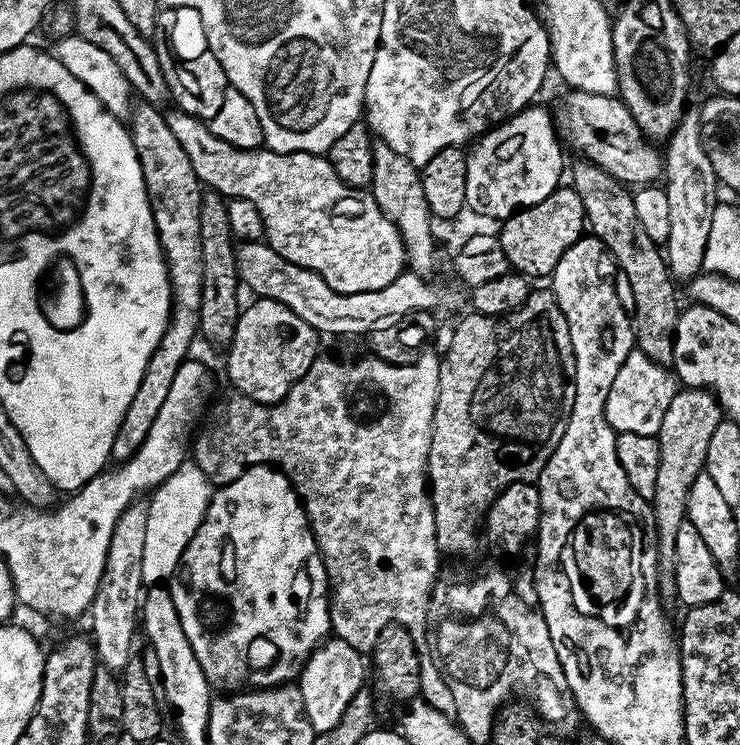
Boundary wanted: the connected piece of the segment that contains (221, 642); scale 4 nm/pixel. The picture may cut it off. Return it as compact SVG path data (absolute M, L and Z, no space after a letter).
M255 464L253 468L246 469L238 478L234 478L234 482L224 487L217 487L213 491L212 501L208 504L204 520L198 526L194 538L190 538L182 554L180 566L170 584L170 591L174 598L174 606L178 610L178 618L182 622L182 630L186 638L190 638L190 650L194 650L194 658L198 658L198 666L202 666L202 674L206 674L208 683L213 689L223 690L228 694L293 683L303 670L305 660L311 656L314 649L320 647L322 641L329 635L332 626L329 612L328 574L324 568L323 558L320 556L320 547L316 545L315 534L308 522L304 503L288 477L280 469L267 464Z

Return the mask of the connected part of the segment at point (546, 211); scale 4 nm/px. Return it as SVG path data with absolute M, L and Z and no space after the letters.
M561 186L550 194L550 198L542 198L542 202L515 212L499 228L500 245L508 259L509 269L529 278L548 278L558 266L558 258L562 258L562 254L566 254L566 250L585 235L584 203L575 188Z

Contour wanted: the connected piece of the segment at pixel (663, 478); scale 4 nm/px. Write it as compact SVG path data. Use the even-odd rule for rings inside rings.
M681 389L677 391L662 426L657 432L659 442L659 464L654 498L650 502L656 519L656 549L660 555L660 595L664 598L676 594L676 547L678 530L688 519L690 486L704 469L706 452L709 450L711 435L724 419L719 400L707 389Z

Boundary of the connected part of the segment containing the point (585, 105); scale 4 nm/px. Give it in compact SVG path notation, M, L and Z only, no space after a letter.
M568 90L565 91L564 101L561 102L558 114L556 113L556 126L561 139L580 151L585 159L592 164L606 169L611 176L619 182L628 186L646 186L657 183L663 177L663 155L653 143L650 143L647 136L630 114L621 99L614 96L604 96Z

